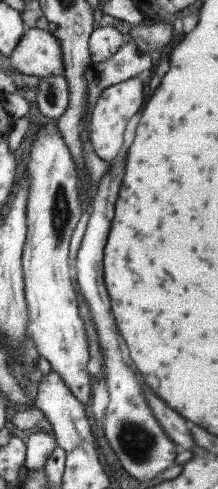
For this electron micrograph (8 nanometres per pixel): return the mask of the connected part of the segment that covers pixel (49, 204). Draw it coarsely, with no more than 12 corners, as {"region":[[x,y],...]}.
{"region":[[56,122],[31,142],[25,336],[79,404],[92,377],[71,284],[84,207]]}

